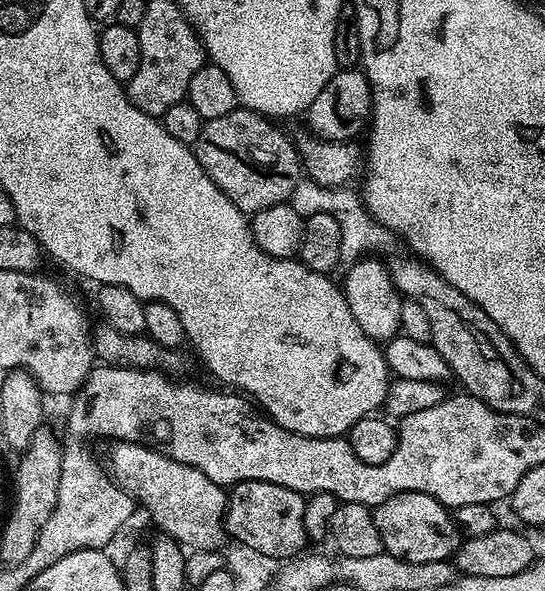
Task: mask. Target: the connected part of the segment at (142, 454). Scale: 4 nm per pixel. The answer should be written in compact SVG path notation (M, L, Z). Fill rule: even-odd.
M116 441L109 446L110 465L108 472L118 486L134 498L139 506L146 508L148 516L154 520L156 528L165 536L185 547L187 550L223 548L222 544L228 541L226 531L226 499L227 490L223 486L212 483L208 475L204 475L196 467L188 467L184 463L174 461L165 453L151 449L149 445L140 445L136 441Z

